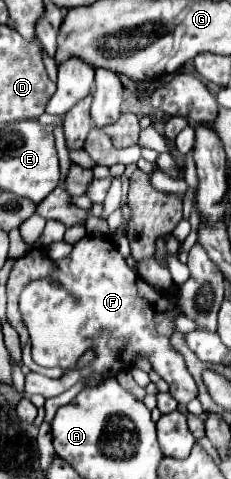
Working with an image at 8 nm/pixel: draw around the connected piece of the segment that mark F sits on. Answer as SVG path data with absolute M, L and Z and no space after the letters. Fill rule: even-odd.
M94 235L82 237L74 245L72 253L60 261L54 261L54 265L56 265L56 269L50 275L46 275L38 281L30 281L20 295L20 315L22 315L22 321L30 335L32 359L38 365L46 368L76 369L78 357L88 347L96 349L98 359L94 365L88 365L82 371L68 371L62 379L50 379L50 377L30 371L26 375L26 395L28 397L36 395L36 393L46 399L56 397L56 395L68 391L80 379L86 381L86 387L98 387L98 383L102 383L102 379L106 379L106 377L114 379L120 371L128 369L136 359L142 359L142 357L148 359L152 369L170 385L170 391L178 403L188 403L190 399L196 397L198 389L184 363L184 357L170 343L170 337L176 331L174 319L178 315L182 315L182 309L178 307L178 303L180 303L178 293L164 295L164 293L152 289L134 269L128 267L126 259L120 255L120 251L112 243L112 239L104 239L104 237L94 237Z

